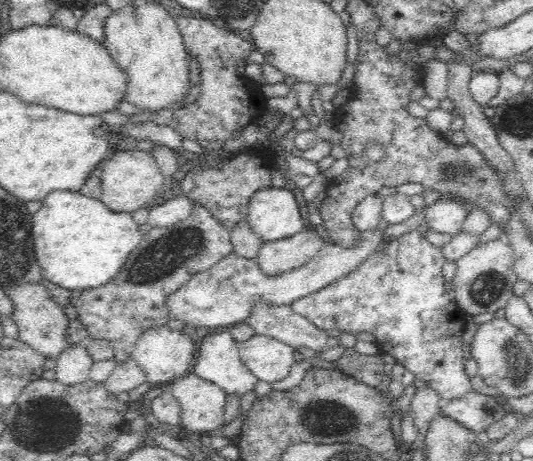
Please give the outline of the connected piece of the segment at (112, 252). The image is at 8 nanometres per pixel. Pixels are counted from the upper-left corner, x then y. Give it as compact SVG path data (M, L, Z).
M55 190L47 194L42 207L32 215L30 231L34 254L45 283L53 283L70 292L97 289L111 283L141 241L143 235L138 227L131 214L111 211L100 199L83 195L80 191Z

